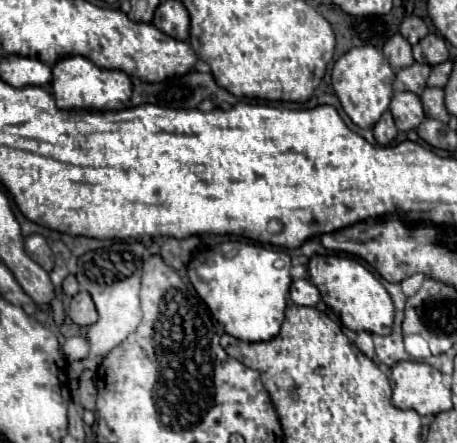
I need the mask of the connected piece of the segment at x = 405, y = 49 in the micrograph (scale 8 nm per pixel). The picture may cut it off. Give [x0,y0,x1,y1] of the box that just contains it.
[384,34,414,70]

